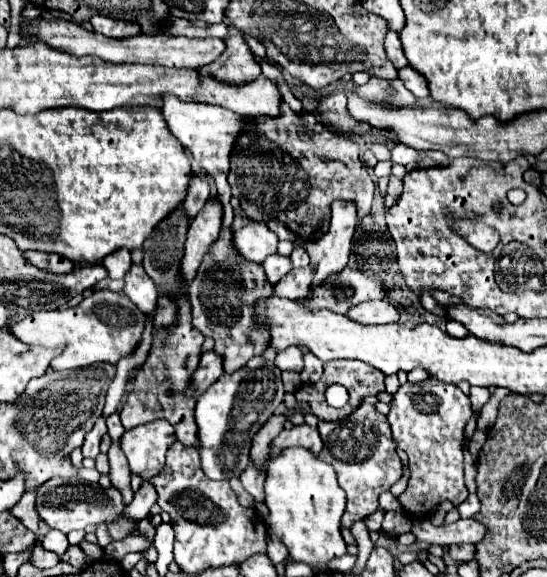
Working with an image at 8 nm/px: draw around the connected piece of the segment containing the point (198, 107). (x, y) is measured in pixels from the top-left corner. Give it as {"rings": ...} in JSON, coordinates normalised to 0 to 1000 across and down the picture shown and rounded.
{"rings":[[[313,163],[298,166],[298,184],[294,194],[305,208],[305,218],[313,225],[313,232],[331,246],[331,253],[338,256],[338,263],[346,263],[367,291],[375,291],[378,302],[389,305],[393,319],[397,319],[397,333],[400,333],[400,347],[408,350],[408,383],[406,397],[420,395],[428,380],[428,364],[420,354],[422,326],[415,319],[415,305],[419,305],[419,274],[422,263],[433,250],[433,236],[437,229],[444,229],[448,218],[463,215],[459,205],[437,201],[408,184],[386,184],[386,180],[364,180],[364,177],[335,177]]]}

